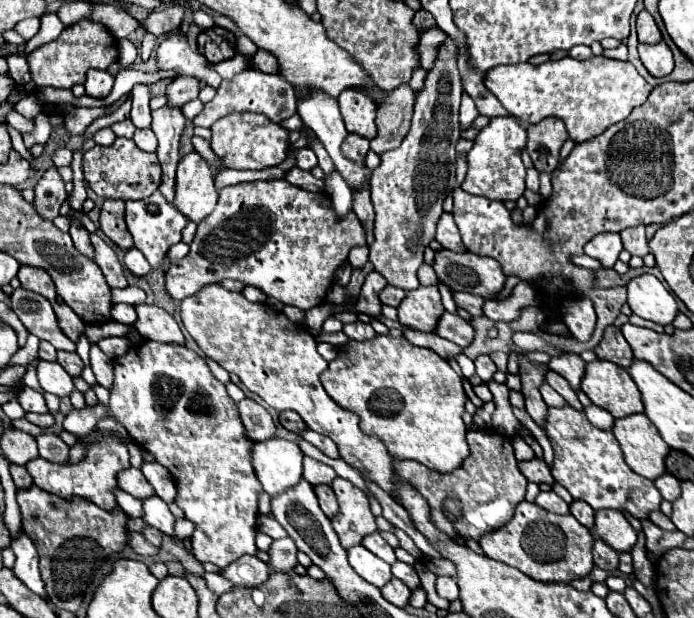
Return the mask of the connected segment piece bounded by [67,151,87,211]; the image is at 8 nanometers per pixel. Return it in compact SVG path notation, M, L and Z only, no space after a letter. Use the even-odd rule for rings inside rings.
M77 151L77 153L73 155L73 173L75 173L75 177L73 177L73 185L75 185L75 189L67 195L67 203L69 203L71 211L83 211L83 201L87 199L81 159L83 159L83 155Z

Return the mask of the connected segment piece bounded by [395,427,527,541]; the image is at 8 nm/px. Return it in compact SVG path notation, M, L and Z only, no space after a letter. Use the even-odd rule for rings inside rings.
M479 427L467 431L467 445L471 455L451 473L429 471L425 465L415 461L397 461L395 469L399 477L407 479L427 499L431 519L441 527L441 531L453 537L473 537L477 541L481 535L509 523L517 503L525 499L527 479L517 467L511 437L497 429Z

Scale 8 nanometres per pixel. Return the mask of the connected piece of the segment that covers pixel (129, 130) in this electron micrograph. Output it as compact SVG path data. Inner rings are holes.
M125 119L121 123L115 123L115 125L111 125L111 129L115 131L117 137L125 137L125 139L131 139L133 133L135 133L135 127L133 127L131 119Z

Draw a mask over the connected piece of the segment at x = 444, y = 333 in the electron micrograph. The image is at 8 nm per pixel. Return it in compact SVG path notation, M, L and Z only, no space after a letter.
M447 311L441 315L441 323L437 323L435 333L447 341L457 343L459 347L467 347L475 337L473 327L465 319L461 319L455 313L447 313Z

